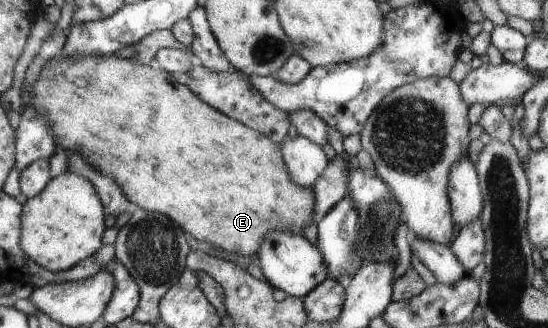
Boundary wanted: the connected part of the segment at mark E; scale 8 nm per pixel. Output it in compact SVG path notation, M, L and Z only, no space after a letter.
M63 49L59 55L53 55L45 65L41 67L41 73L37 81L33 83L33 99L26 105L39 109L39 113L45 113L49 117L49 123L53 127L53 135L57 139L58 147L71 153L79 153L87 163L97 167L99 171L111 175L125 191L129 201L135 203L150 212L160 213L169 217L185 234L193 236L195 239L204 240L215 246L221 247L224 251L238 255L257 256L261 251L262 241L265 240L268 232L275 229L290 230L295 234L303 234L303 228L311 220L315 219L315 193L312 188L299 186L290 177L286 169L285 161L282 157L281 146L277 146L269 137L250 129L240 123L230 119L227 115L220 113L217 109L210 107L207 103L199 100L194 95L182 79L167 73L165 70L156 67L153 63L141 63L131 61L131 58L121 59L117 55L91 55L91 57L65 57Z

